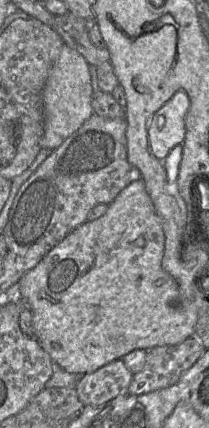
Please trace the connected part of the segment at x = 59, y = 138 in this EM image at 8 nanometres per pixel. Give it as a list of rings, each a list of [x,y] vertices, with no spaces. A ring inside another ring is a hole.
[[[64,44],[42,92],[45,124],[42,149],[57,149],[92,116],[93,87],[89,65],[80,53]]]

